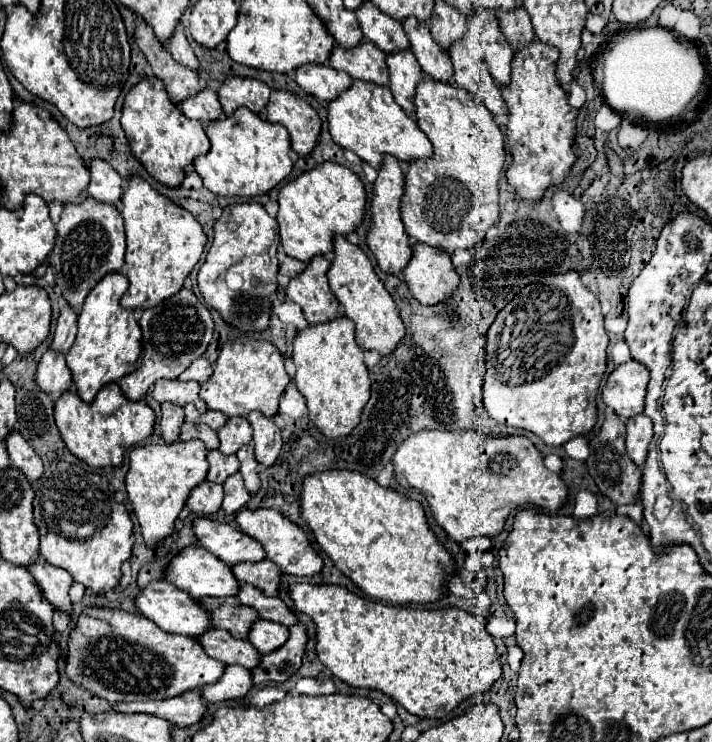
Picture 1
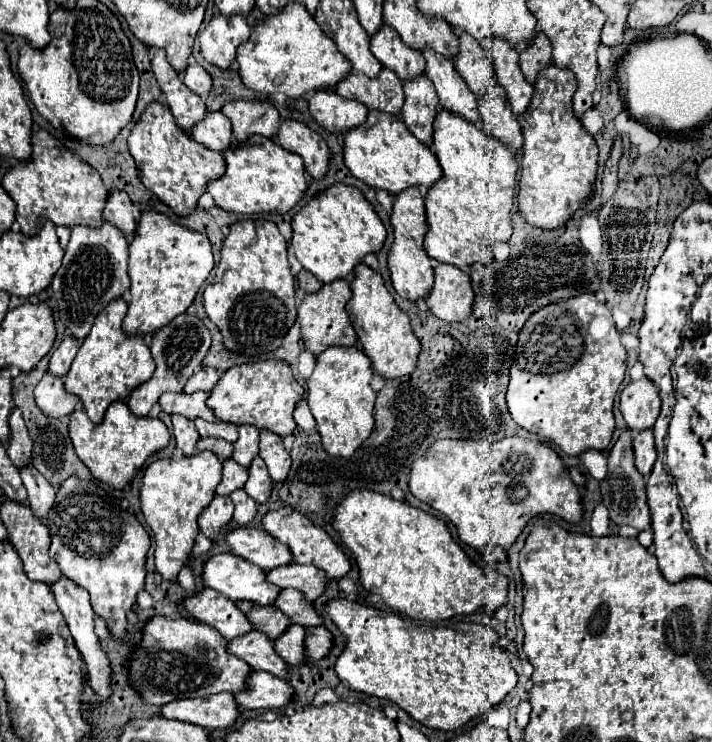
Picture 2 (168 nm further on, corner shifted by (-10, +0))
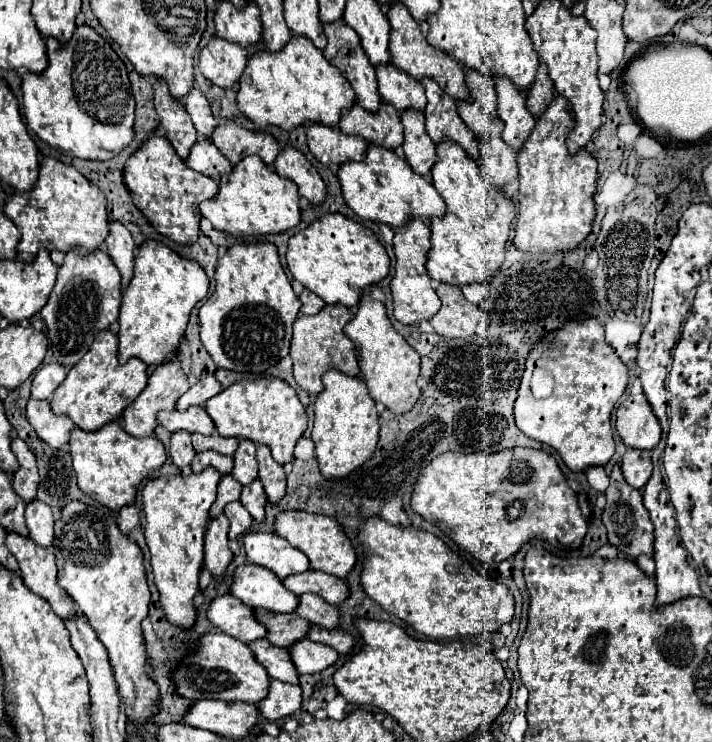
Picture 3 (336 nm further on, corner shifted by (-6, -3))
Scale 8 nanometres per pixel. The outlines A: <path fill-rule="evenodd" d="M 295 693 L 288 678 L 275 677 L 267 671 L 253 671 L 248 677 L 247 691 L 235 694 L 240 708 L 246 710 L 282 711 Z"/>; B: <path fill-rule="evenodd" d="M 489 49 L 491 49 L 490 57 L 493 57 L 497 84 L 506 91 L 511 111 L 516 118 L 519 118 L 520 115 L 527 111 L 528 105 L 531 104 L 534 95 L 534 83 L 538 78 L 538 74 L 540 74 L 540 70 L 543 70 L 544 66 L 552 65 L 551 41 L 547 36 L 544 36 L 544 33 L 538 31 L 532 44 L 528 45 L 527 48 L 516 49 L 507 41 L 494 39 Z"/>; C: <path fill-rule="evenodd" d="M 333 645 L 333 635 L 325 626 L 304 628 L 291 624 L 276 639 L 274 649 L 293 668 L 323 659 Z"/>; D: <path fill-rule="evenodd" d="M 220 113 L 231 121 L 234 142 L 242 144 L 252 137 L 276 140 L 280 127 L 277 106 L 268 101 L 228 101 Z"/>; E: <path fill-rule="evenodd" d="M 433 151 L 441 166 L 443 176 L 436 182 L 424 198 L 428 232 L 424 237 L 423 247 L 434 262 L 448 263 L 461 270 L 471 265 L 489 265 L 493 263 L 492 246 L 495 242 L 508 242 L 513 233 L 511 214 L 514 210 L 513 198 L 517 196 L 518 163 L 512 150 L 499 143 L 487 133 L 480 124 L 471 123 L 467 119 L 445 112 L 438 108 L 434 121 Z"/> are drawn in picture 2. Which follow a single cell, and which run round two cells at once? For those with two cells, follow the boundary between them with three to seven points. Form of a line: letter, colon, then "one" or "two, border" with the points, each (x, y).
A: one
B: two, border (519, 49), (518, 65), (524, 78), (533, 86)
C: two, border (306, 628), (304, 644), (306, 658), (309, 661)
D: one
E: one

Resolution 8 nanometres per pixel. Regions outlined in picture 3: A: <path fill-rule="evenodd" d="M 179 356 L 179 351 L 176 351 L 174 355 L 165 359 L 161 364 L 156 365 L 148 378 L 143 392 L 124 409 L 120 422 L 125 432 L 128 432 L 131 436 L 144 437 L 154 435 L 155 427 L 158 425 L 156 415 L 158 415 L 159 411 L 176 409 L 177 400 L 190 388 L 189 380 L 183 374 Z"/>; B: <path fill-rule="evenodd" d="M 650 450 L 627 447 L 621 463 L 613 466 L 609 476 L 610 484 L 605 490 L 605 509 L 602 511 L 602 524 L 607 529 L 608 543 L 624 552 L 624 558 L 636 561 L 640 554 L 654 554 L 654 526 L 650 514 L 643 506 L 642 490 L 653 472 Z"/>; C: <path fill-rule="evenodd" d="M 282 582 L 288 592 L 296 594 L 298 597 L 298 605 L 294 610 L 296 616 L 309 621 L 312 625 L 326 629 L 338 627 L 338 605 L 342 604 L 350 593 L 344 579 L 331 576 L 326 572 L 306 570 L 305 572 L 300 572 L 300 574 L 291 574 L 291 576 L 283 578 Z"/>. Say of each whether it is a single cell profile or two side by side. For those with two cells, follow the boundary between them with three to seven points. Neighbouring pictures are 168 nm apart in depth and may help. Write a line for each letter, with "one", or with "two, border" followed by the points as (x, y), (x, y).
A: one
B: two, border (620, 464), (624, 479), (631, 486), (641, 490)
C: two, border (297, 596), (306, 592), (314, 593), (320, 595), (329, 603), (337, 605)

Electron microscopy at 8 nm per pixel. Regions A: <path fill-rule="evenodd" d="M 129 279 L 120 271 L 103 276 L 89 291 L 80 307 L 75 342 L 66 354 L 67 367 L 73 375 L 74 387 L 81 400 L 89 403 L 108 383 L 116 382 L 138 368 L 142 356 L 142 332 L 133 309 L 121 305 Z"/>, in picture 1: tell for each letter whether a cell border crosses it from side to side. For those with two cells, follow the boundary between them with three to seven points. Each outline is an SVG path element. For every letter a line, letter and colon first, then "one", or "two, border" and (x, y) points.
A: one

